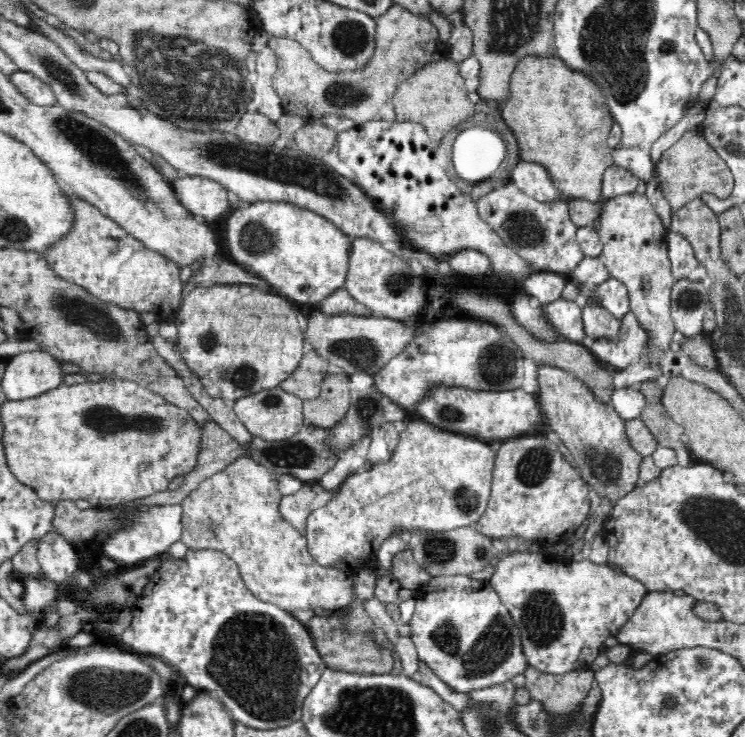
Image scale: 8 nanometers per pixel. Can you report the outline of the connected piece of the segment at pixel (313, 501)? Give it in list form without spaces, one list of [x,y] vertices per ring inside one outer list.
[[[305,483],[298,492],[290,496],[282,495],[278,510],[302,536],[305,536],[305,522],[308,515],[326,504],[336,493],[337,490],[324,490],[318,483]]]

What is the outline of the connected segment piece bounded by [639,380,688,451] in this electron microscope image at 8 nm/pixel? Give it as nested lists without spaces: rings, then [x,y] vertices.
[[[658,381],[640,383],[640,390],[645,396],[645,407],[639,416],[659,446],[676,450],[688,450],[682,438],[683,426],[669,416],[661,402],[663,388]]]

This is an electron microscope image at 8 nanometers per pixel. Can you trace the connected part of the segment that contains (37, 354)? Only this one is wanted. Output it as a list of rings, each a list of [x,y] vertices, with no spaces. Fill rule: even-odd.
[[[27,351],[6,360],[2,389],[8,400],[36,398],[62,385],[62,368],[48,351]]]

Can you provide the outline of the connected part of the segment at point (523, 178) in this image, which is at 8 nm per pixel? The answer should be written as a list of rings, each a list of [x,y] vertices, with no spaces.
[[[518,162],[512,170],[509,181],[539,202],[567,202],[562,193],[554,187],[547,170],[532,162]]]

